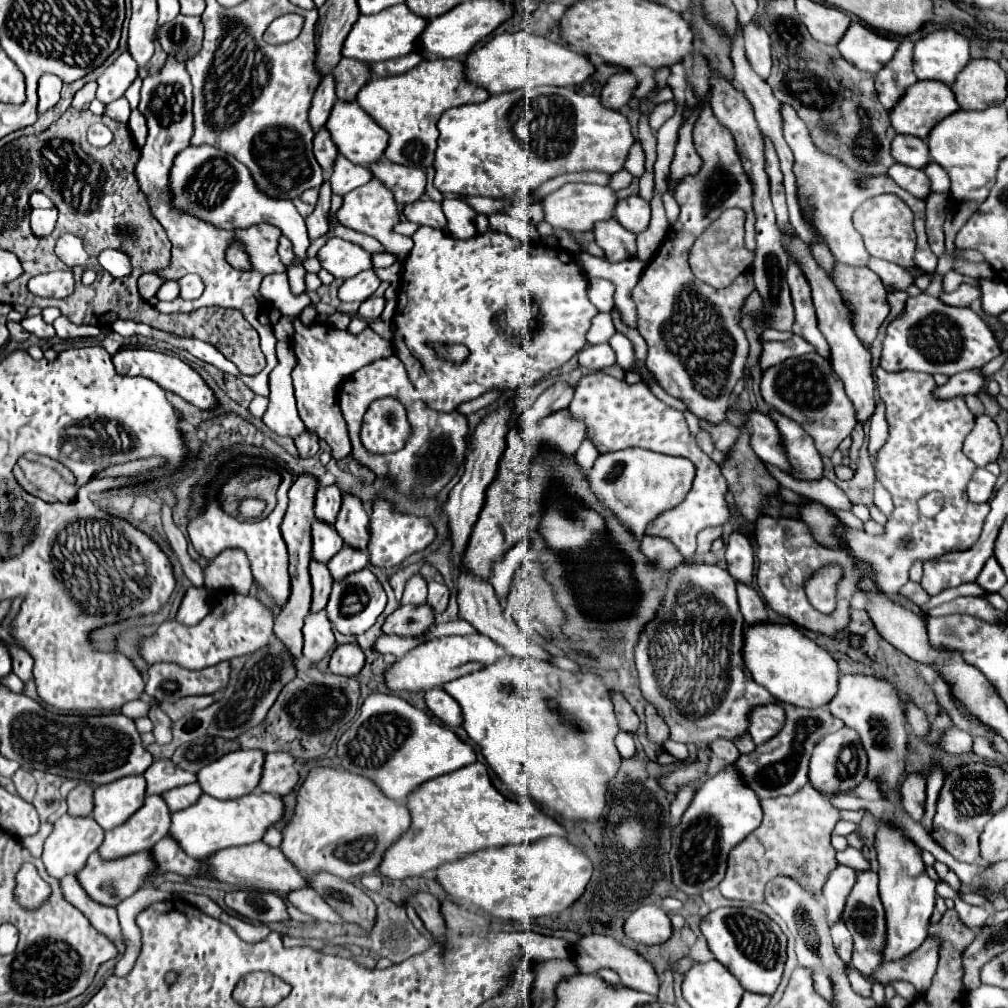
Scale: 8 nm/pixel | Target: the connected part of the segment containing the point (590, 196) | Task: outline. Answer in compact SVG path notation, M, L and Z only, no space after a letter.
M567 183L559 187L557 191L549 193L541 205L545 211L545 221L555 227L555 229L565 229L565 231L591 231L593 225L601 219L613 217L617 197L609 187L601 185L587 185L587 183Z

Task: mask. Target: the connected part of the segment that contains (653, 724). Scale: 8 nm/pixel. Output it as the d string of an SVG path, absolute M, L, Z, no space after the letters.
M649 703L647 709L645 709L645 717L647 717L647 733L649 733L649 739L653 743L663 743L669 737L669 727L665 725L663 717L657 713L657 707Z

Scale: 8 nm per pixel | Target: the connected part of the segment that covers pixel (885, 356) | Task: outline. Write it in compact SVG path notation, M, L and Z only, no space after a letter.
M917 295L907 299L905 315L887 325L887 337L883 341L881 367L885 371L923 371L923 373L957 373L959 369L983 367L1001 353L993 333L983 319L969 307L951 307L931 295Z

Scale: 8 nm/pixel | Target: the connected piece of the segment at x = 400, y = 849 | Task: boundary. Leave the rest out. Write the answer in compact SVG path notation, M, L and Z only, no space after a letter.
M483 763L441 775L413 789L407 795L411 813L409 829L383 853L379 873L389 879L407 879L425 875L439 865L481 851L513 843L529 843L549 835L565 837L565 829L533 805L533 801L509 801L493 785Z

